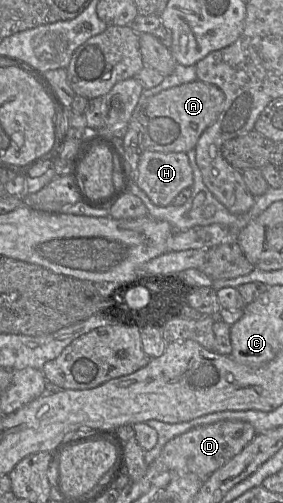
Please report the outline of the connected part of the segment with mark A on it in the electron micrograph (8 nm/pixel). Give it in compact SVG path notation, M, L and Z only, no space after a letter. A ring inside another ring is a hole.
M195 80L159 92L150 97L144 106L137 104L128 126L141 134L145 150L187 153L195 148L201 134L216 121L224 100L225 95L219 87Z

